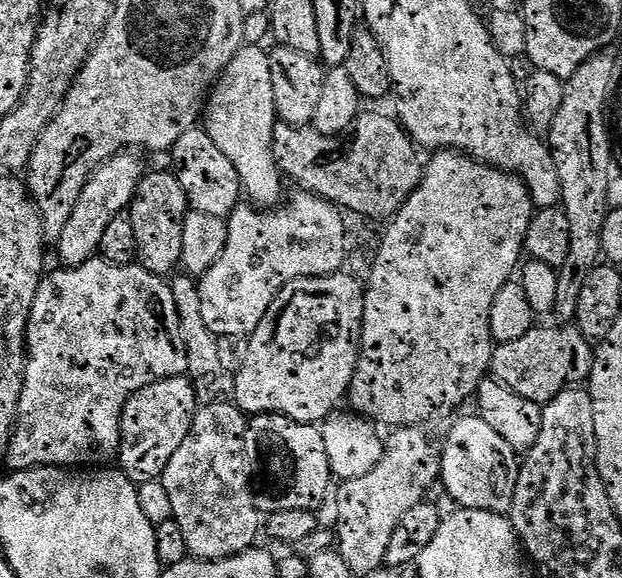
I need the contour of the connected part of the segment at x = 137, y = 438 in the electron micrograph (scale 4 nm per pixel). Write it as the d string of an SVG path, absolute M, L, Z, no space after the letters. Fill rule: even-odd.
M187 376L164 378L137 390L121 414L121 453L119 469L138 484L160 479L171 456L187 436L197 414L197 393Z

